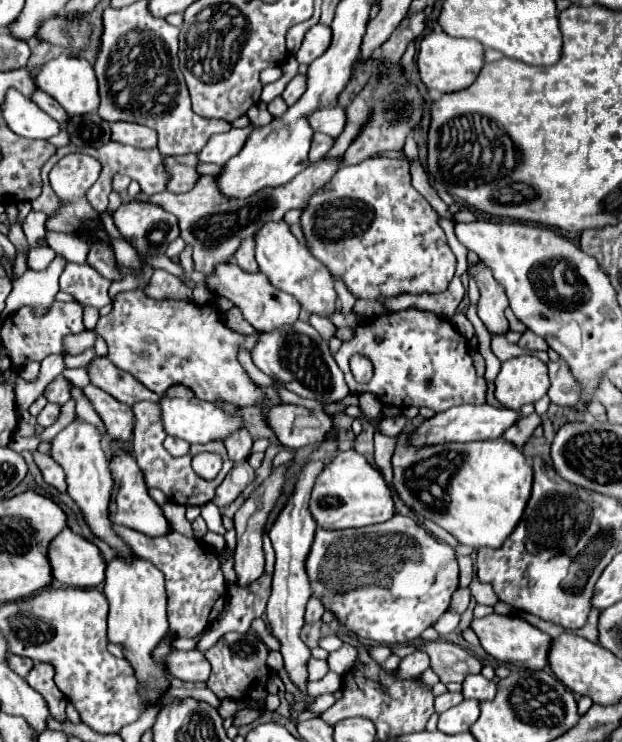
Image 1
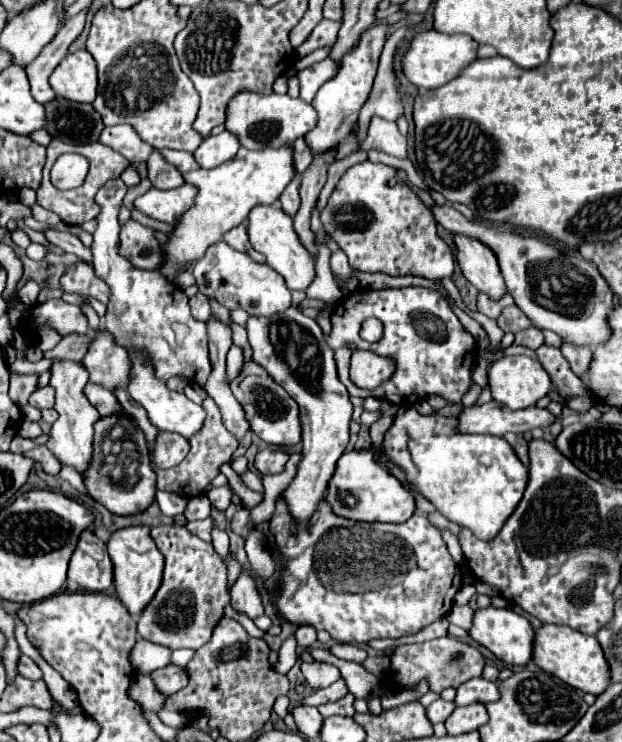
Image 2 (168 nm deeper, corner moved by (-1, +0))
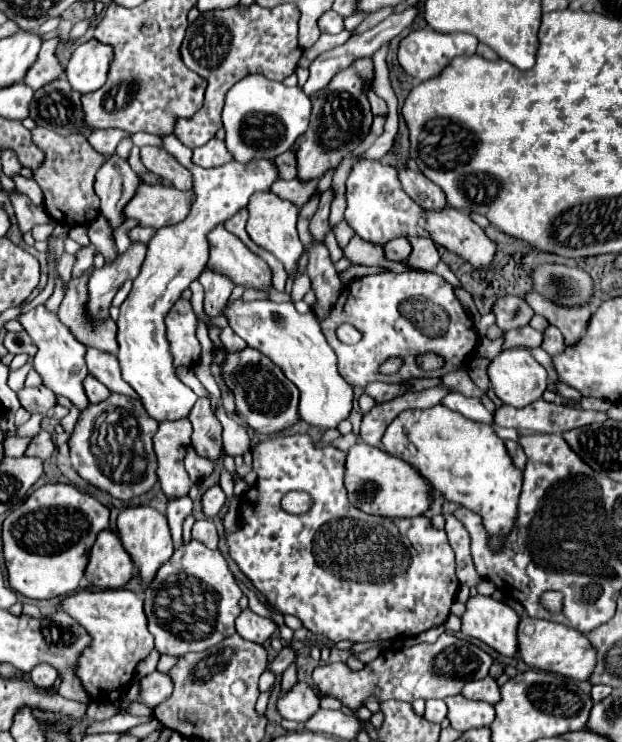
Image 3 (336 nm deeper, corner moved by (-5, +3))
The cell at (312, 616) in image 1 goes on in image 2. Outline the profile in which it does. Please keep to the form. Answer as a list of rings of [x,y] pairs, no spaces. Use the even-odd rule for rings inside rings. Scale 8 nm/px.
[[[301,624],[301,626],[297,628],[295,638],[297,638],[297,644],[303,646],[303,648],[309,648],[311,644],[317,642],[317,634],[315,634],[313,626],[305,626],[305,624]]]

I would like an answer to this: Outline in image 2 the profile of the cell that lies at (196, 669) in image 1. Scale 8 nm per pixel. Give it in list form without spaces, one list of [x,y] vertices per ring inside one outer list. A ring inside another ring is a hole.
[[[175,664],[165,666],[161,670],[155,670],[155,672],[151,672],[151,676],[153,676],[153,682],[157,684],[157,688],[165,694],[175,694],[177,690],[185,688],[189,682],[187,670],[175,666]]]

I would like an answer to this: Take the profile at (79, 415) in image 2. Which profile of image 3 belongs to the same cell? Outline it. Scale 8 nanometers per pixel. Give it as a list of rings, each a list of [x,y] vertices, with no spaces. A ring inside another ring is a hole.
[[[37,305],[29,313],[25,313],[19,323],[29,333],[33,343],[37,345],[37,353],[33,357],[35,371],[43,377],[45,387],[49,387],[55,395],[65,395],[69,401],[73,401],[79,409],[85,409],[89,405],[89,399],[83,391],[83,379],[87,377],[87,365],[85,365],[85,345],[75,339],[75,335],[65,327],[53,311],[49,311],[45,305]]]

